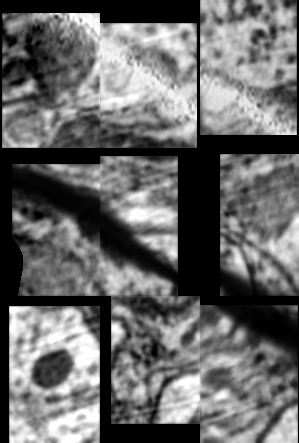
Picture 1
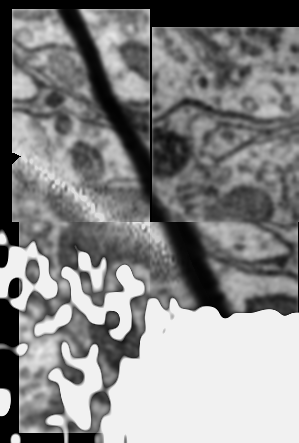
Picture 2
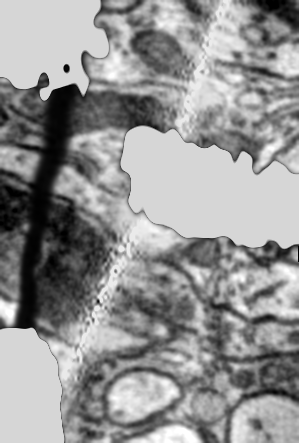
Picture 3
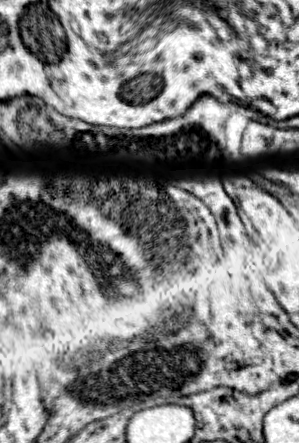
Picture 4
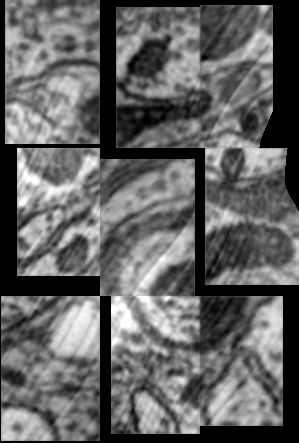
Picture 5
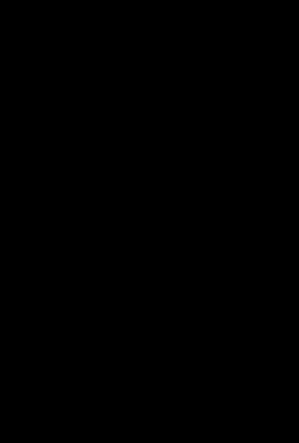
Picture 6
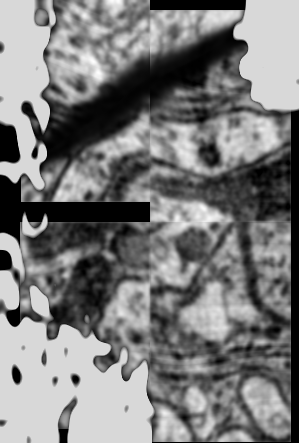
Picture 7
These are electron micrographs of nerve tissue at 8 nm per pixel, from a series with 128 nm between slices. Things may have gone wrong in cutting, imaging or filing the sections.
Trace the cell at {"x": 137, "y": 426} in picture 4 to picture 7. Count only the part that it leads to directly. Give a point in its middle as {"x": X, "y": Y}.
{"x": 262, "y": 398}

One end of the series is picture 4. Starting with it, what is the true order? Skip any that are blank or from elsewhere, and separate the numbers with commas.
4, 2, 5, 7, 1, 3

